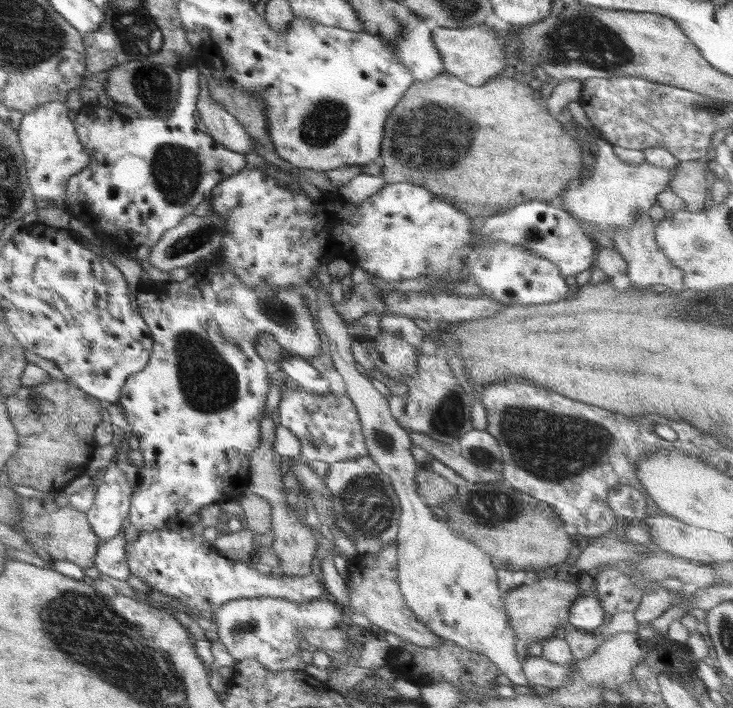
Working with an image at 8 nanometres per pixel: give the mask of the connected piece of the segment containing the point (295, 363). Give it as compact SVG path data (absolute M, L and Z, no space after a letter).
M287 352L284 358L280 358L278 366L288 379L297 382L298 388L316 394L316 397L326 397L326 394L331 393L330 380L322 377L309 360Z

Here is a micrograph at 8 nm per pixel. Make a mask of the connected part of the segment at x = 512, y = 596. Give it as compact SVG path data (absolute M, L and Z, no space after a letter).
M543 578L535 582L525 583L516 587L508 594L504 594L504 608L508 614L508 624L516 634L516 654L523 660L530 657L528 646L535 642L543 642L544 639L554 636L556 628L567 625L569 622L570 607L578 595L584 595L586 584L570 582L570 580L554 580Z

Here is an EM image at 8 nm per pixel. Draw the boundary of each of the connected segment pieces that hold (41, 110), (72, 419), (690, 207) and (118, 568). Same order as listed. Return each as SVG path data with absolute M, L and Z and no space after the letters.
M52 101L25 114L18 132L30 190L38 200L47 200L50 206L64 209L67 180L88 166L90 156L76 134L75 124L68 117L65 103Z
M50 377L48 383L21 387L4 403L19 437L19 446L3 470L12 484L50 493L60 491L74 478L85 475L90 458L99 447L94 432L102 422L100 401L72 383Z
M700 160L679 161L668 187L686 202L685 211L699 213L704 210L710 187L706 182L704 164Z
M123 534L101 542L94 558L94 566L100 574L125 581L130 578L130 569L126 563L126 549L124 549L126 546L127 542Z

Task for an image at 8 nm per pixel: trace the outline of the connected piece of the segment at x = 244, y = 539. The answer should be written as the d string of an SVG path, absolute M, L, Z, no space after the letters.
M242 529L240 532L220 535L212 544L220 554L229 559L251 564L251 551L256 535L255 530Z

